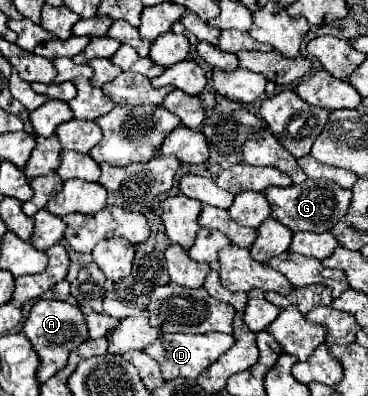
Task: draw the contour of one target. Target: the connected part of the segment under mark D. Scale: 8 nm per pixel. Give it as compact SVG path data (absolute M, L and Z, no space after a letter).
M210 332L210 334L160 334L154 344L144 348L144 352L160 364L164 380L174 380L174 378L180 378L180 376L182 378L198 378L226 350L230 350L232 344L234 344L234 336L232 334L220 334L220 332Z

